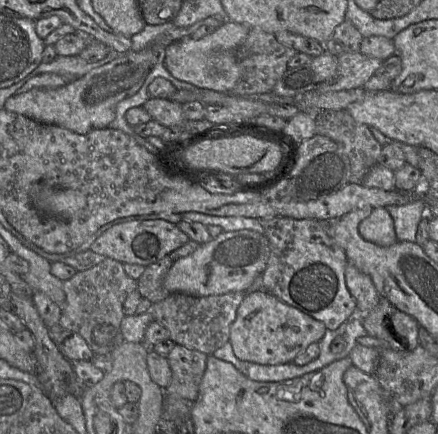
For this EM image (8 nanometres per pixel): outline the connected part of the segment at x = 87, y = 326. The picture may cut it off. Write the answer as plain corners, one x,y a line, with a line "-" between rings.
105,258
96,266
77,271
63,282
65,304
61,307
59,328
79,334
95,355
111,355
125,342
121,332
121,322
125,317
123,304
127,296
137,290
137,281
129,277
123,263

